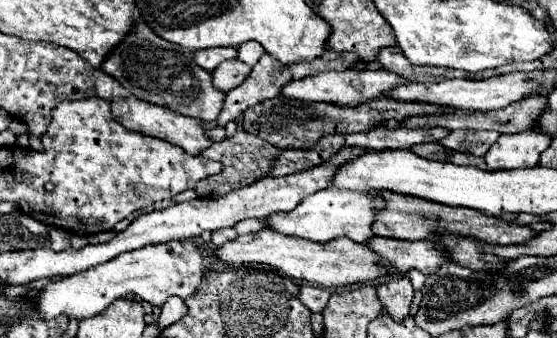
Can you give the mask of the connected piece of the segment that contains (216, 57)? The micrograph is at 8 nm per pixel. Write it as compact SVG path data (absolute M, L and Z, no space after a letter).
M208 48L208 50L198 50L198 52L194 54L196 64L198 64L200 68L208 70L208 72L216 70L216 66L218 66L220 62L232 60L232 58L236 58L236 56L238 56L236 48Z

